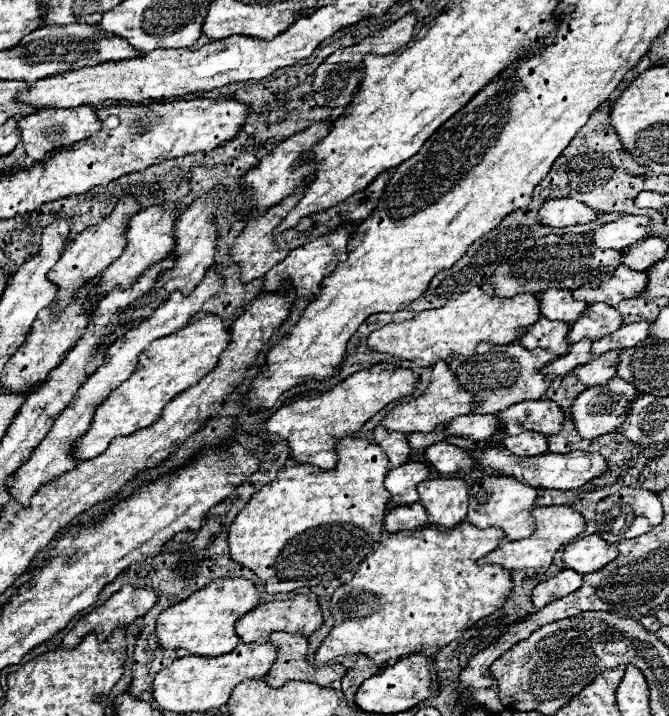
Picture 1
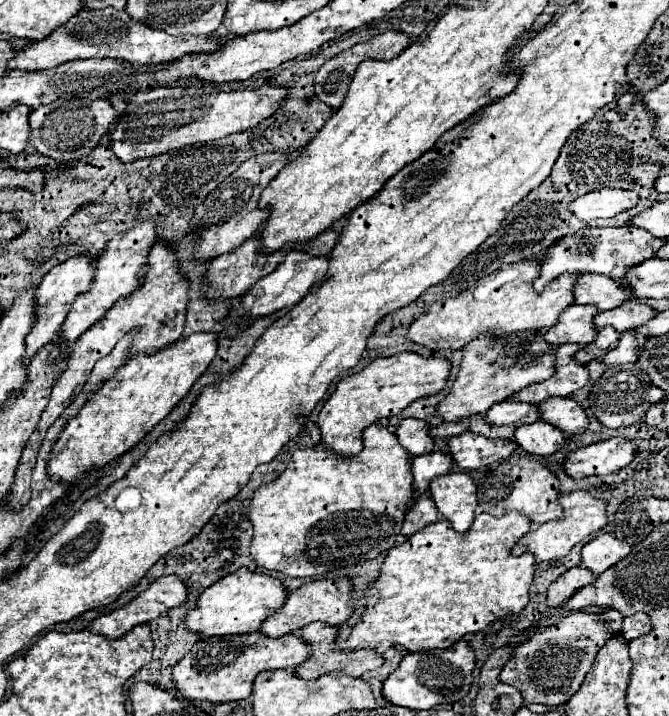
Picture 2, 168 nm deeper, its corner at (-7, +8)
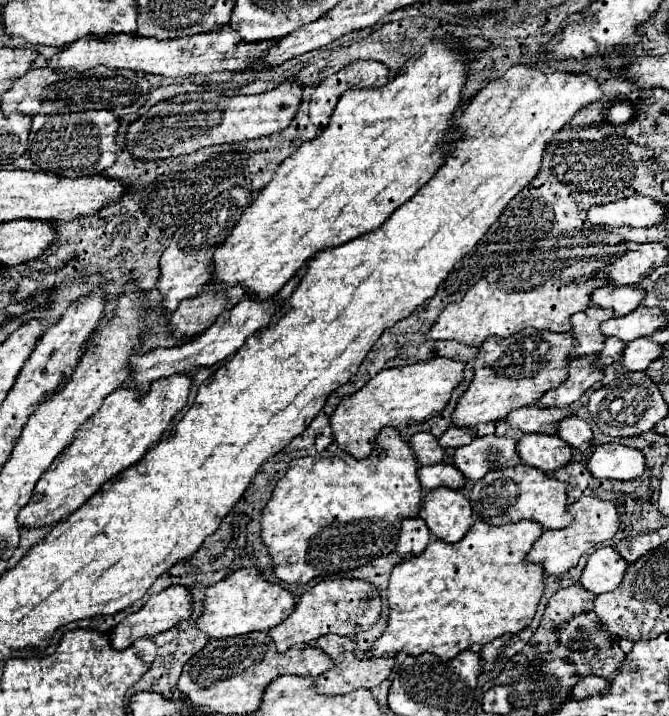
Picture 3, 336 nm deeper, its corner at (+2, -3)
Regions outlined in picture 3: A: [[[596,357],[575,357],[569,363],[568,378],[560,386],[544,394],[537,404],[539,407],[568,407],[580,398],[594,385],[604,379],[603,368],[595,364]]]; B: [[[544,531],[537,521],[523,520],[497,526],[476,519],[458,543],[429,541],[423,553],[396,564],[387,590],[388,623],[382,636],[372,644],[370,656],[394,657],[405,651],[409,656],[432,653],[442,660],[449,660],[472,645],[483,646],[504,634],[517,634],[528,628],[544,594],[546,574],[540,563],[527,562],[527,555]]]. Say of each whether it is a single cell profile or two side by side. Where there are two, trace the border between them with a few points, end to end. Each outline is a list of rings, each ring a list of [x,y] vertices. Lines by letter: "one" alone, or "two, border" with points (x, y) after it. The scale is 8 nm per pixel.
A: one
B: one

